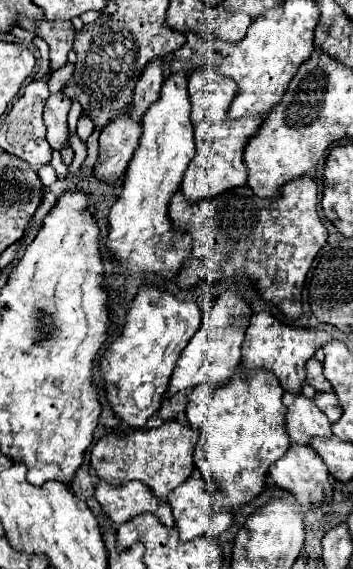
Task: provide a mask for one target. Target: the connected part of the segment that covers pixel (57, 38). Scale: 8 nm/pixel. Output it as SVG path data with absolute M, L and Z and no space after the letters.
M26 16L20 18L20 26L42 36L50 46L50 68L56 70L68 62L66 54L74 42L74 26L70 20L28 20Z

